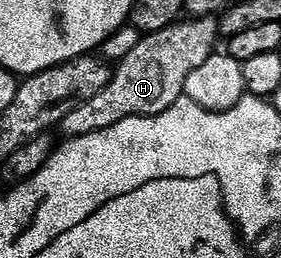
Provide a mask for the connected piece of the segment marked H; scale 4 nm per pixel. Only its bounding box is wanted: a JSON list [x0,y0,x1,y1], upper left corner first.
[61,17,221,136]

